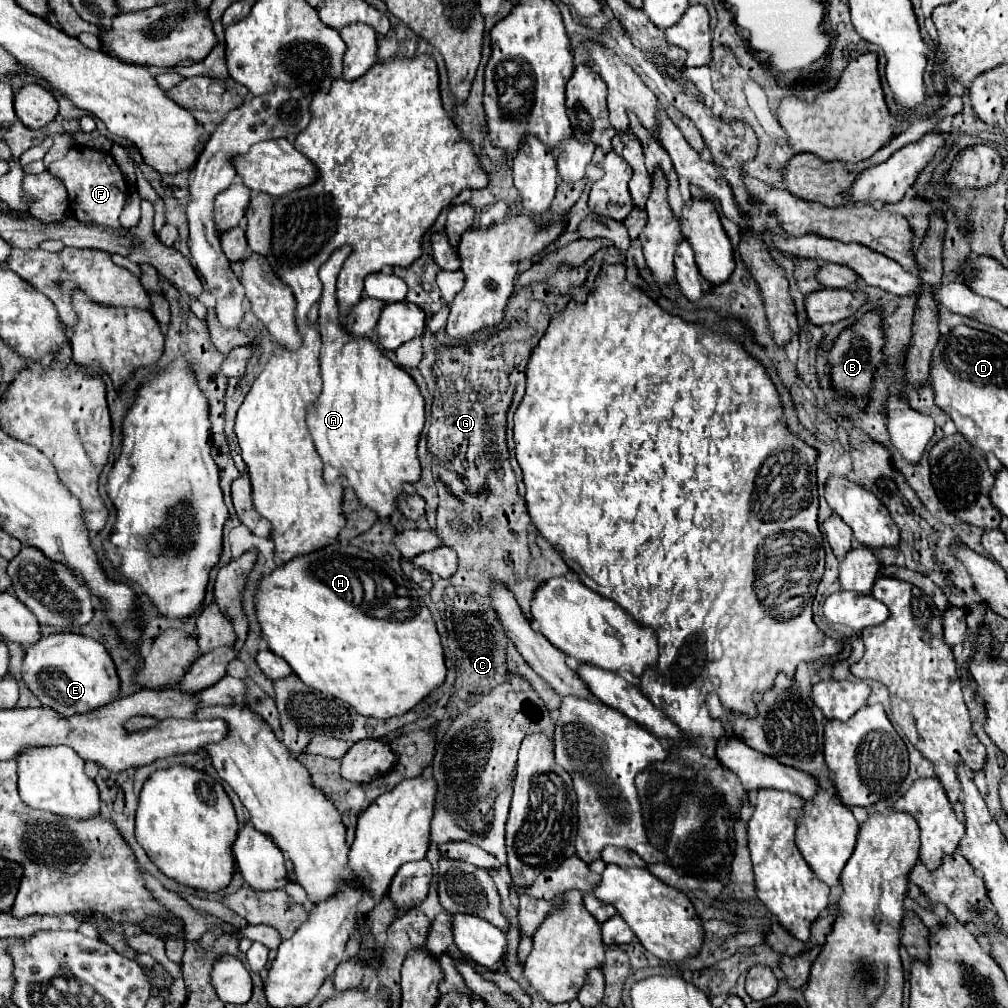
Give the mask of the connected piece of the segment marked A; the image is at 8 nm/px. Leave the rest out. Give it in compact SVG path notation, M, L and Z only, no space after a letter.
M339 248L331 254L331 258L321 266L319 278L323 282L323 296L319 302L319 332L321 332L321 394L317 396L315 404L307 408L307 424L315 442L315 448L325 464L323 478L327 484L343 480L349 486L359 504L377 512L377 516L391 518L399 506L399 498L419 480L421 466L417 458L417 442L425 422L425 402L415 384L415 380L395 366L383 352L369 340L369 338L351 338L339 326L339 312L337 312L337 298L335 298L335 280L337 274L349 256L351 248Z

